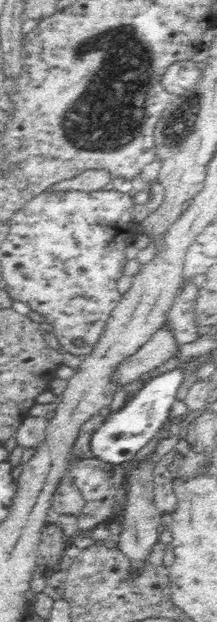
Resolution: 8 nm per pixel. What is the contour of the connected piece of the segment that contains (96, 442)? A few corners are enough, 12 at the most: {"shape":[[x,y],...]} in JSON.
{"shape":[[179,367],[147,382],[90,438],[94,457],[128,463],[171,417]]}

